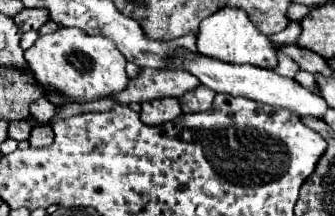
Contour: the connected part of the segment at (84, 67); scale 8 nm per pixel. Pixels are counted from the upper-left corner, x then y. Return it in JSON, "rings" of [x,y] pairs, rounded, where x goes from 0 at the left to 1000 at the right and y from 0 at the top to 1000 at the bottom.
{"rings":[[[176,130],[158,157],[116,167],[110,194],[75,241],[75,278],[116,389],[194,481],[284,472],[343,444],[385,398],[367,250],[319,176],[248,157],[236,130]]]}

